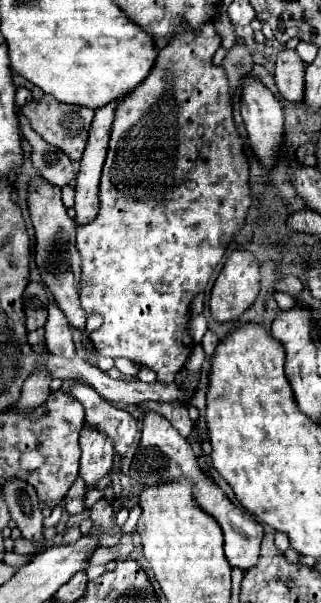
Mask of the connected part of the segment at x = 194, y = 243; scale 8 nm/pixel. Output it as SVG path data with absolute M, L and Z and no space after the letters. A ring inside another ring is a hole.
M213 22L205 24L199 34L193 32L181 32L175 36L175 40L169 42L159 52L157 64L153 72L147 76L145 84L137 88L137 92L131 92L125 100L121 100L115 108L115 120L111 128L111 142L109 142L109 152L107 160L103 166L103 176L101 176L101 188L99 188L99 198L101 198L101 212L97 220L93 220L87 226L77 228L77 248L83 258L83 288L81 288L81 306L85 308L87 316L101 314L103 316L103 326L95 332L91 332L91 342L95 350L103 356L111 358L127 358L139 366L147 366L157 372L159 382L173 382L175 374L183 368L187 362L191 348L193 348L193 338L189 334L189 304L195 298L195 294L203 292L215 266L221 262L233 234L245 224L247 210L251 206L251 192L249 192L249 164L243 154L243 142L241 136L237 134L237 128L233 124L231 116L231 92L229 92L229 82L225 76L223 66L213 64L213 56L217 48L221 46L219 36L213 30Z

